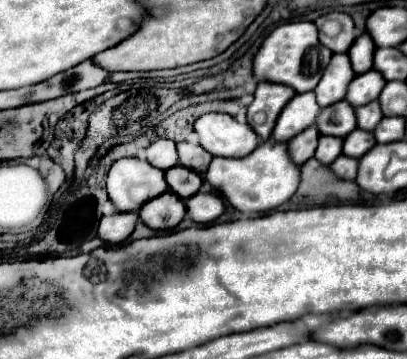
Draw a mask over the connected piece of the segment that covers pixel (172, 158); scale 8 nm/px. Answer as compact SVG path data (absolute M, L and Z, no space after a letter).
M159 139L155 143L151 143L147 147L147 161L157 167L157 169L163 169L167 171L169 167L175 167L179 161L177 161L177 149L175 149L175 143L169 141L169 139Z

